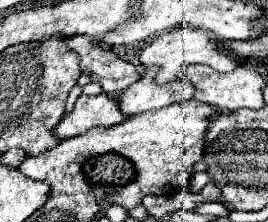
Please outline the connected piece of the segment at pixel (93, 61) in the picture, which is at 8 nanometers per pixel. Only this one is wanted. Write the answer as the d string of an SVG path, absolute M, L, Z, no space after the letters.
M73 36L68 47L80 55L80 69L88 73L108 97L118 97L120 91L140 79L140 71L132 63L120 59L112 49L94 45L86 36Z

